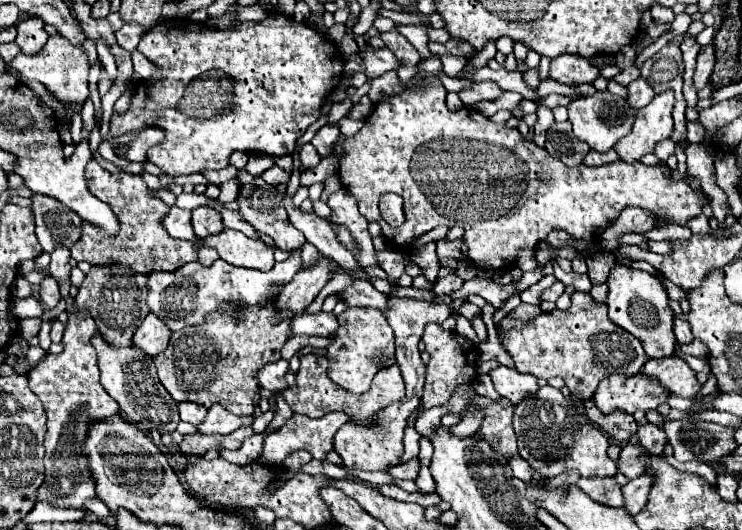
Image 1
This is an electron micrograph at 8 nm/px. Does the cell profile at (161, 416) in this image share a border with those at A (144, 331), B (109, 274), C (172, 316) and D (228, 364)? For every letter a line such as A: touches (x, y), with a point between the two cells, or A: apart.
A: touches (142, 351)
B: touches (111, 345)
C: apart
D: touches (161, 382)

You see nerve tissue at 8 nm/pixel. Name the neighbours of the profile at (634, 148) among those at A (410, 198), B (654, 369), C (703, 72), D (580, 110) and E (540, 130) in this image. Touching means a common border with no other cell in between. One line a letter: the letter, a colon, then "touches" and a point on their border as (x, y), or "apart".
A: touches (629, 161)
B: apart
C: apart
D: touches (628, 132)
E: apart

